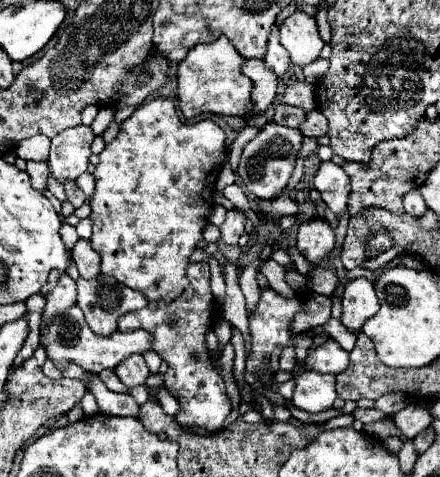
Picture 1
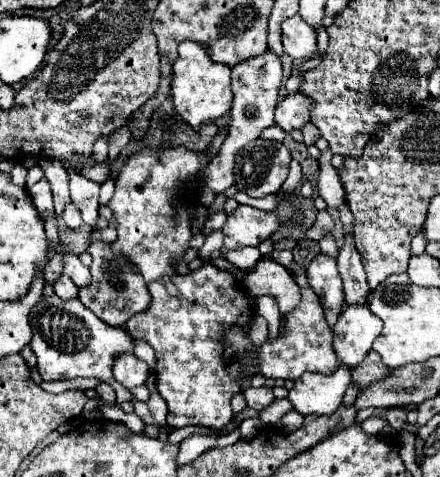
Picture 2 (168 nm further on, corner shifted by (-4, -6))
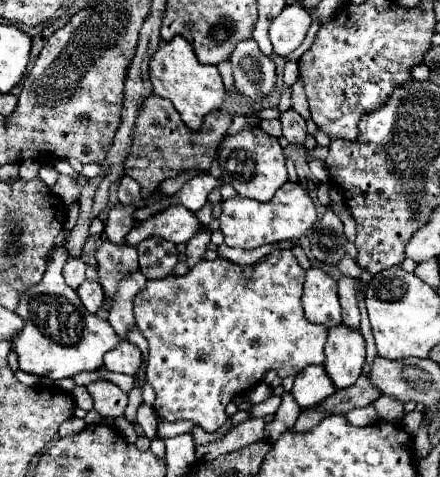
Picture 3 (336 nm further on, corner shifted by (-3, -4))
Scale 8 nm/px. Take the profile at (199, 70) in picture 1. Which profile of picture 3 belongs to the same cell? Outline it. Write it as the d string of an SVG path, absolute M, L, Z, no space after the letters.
M175 36L175 40L159 44L159 50L151 58L149 76L153 82L153 92L161 98L171 100L177 112L181 114L183 122L191 130L199 130L203 124L203 116L207 116L213 110L219 110L225 100L225 88L217 66L199 64L191 44L187 44L183 36Z

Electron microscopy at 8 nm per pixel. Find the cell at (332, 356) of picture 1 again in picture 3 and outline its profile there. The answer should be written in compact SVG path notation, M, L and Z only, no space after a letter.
M273 250L265 262L259 262L255 266L239 266L235 262L229 262L225 258L217 258L217 260L201 260L199 264L195 264L185 276L167 276L161 280L149 280L147 286L135 296L133 304L135 304L135 326L139 328L139 332L147 338L149 342L149 364L147 364L147 382L153 386L157 400L155 400L155 414L161 420L191 420L197 426L201 426L205 432L215 432L219 430L225 420L227 420L227 404L233 400L233 396L237 394L245 394L249 392L255 384L259 384L265 376L267 370L275 370L281 378L287 376L297 376L303 368L311 366L311 364L323 364L323 346L327 342L327 328L323 328L321 324L311 324L305 316L303 316L303 304L301 304L301 296L303 296L303 280L307 276L307 270L297 262L297 258L293 256L291 250Z

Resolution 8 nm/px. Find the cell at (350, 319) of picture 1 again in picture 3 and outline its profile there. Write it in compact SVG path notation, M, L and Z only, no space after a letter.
M339 324L329 328L325 344L325 370L335 388L347 388L355 384L365 360L365 338L359 328L347 328Z

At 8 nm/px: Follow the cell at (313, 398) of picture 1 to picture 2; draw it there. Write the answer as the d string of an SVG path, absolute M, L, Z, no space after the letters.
M338 366L330 376L328 374L302 374L302 378L294 382L294 388L290 390L290 394L285 387L274 387L272 390L276 399L285 398L288 395L292 406L304 416L306 414L332 414L332 410L336 410L336 406L342 404L342 396L350 382L352 382L350 370L346 366Z

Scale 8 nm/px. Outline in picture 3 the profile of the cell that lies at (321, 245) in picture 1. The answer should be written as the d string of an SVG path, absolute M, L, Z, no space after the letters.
M309 268L307 280L305 280L305 292L303 292L303 308L309 322L323 324L325 328L341 324L341 306L337 298L337 282L321 268Z

